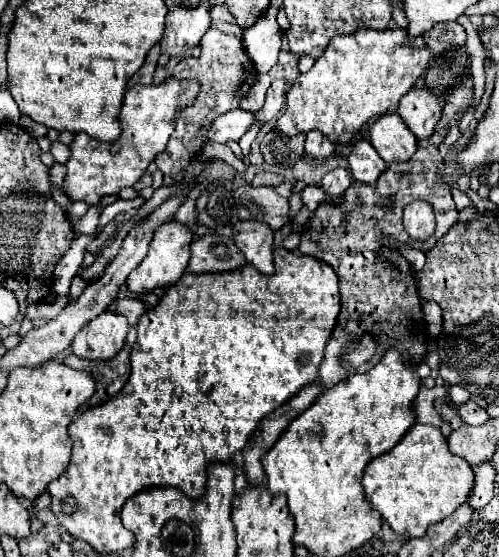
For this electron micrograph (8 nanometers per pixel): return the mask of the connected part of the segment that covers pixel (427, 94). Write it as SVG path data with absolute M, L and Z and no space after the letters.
M412 88L410 92L406 92L406 96L402 96L398 114L414 132L414 136L418 140L424 140L432 136L434 126L440 120L442 102L428 88Z

